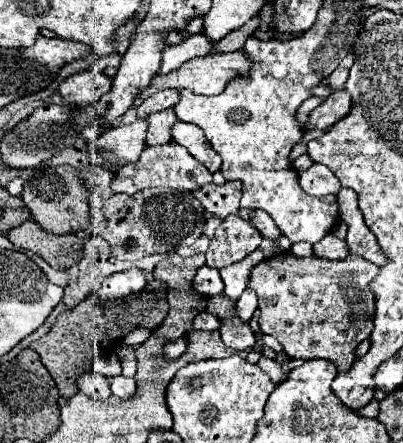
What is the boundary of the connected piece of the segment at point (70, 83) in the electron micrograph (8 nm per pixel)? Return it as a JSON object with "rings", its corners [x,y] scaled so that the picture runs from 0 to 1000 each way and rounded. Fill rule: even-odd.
{"rings":[[[216,151],[196,165],[171,169],[146,192],[146,205],[171,237],[221,237],[241,233],[241,223],[261,214],[270,196],[275,196],[275,174],[236,160],[231,151]]]}

